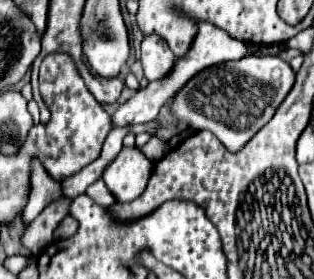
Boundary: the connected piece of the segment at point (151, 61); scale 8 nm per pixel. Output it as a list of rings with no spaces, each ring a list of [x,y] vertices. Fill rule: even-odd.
[[[157,34],[143,38],[143,42],[141,42],[141,64],[143,64],[145,78],[149,82],[165,78],[165,74],[169,74],[169,70],[173,70],[175,60],[177,60],[175,54],[169,50],[169,46],[163,38],[159,38]]]

